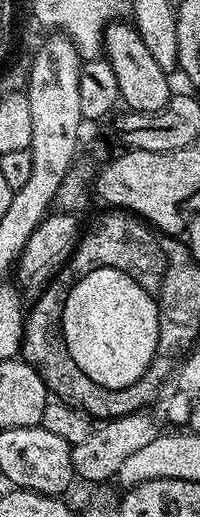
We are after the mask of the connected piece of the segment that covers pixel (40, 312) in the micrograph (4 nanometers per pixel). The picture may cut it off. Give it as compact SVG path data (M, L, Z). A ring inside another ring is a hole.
M104 211L93 223L92 229L85 228L76 242L72 258L64 268L49 281L37 301L31 302L24 319L24 344L22 359L42 379L49 394L57 401L70 403L70 407L78 407L78 411L86 411L93 422L119 422L126 416L124 409L118 409L118 399L122 399L122 389L107 389L102 383L94 383L84 376L82 367L74 363L70 351L66 347L64 325L60 320L66 307L66 299L70 291L90 271L98 271L102 267L110 267L130 275L142 287L142 291L156 295L162 287L163 275L167 269L167 257L160 246L160 237L141 218L128 211Z

